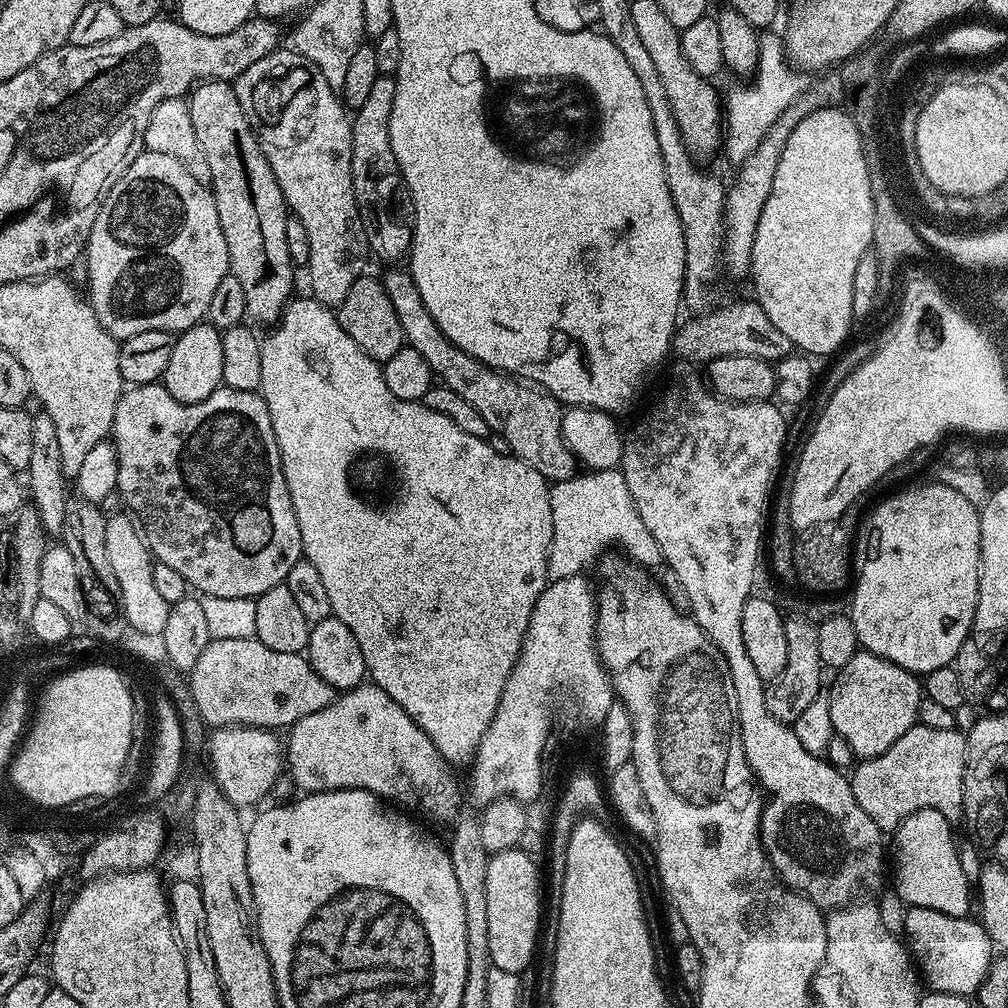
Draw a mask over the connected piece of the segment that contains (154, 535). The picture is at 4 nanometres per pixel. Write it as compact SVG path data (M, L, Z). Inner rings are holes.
M163 383L138 384L121 391L116 409L112 411L110 436L111 440L113 439L111 447L116 453L118 462L118 482L116 483L118 496L124 499L125 506L129 508L125 509L138 517L153 557L159 563L170 566L170 570L178 570L178 574L182 574L187 581L189 589L196 591L197 588L197 593L214 598L250 599L261 596L266 590L287 581L290 570L302 558L300 531L290 498L290 490L286 486L286 478L282 470L282 458L278 450L270 410L259 391L221 386L214 394L210 394L210 398L202 402L183 404L178 402L178 398L174 398L174 394L170 394L170 390L164 388Z

